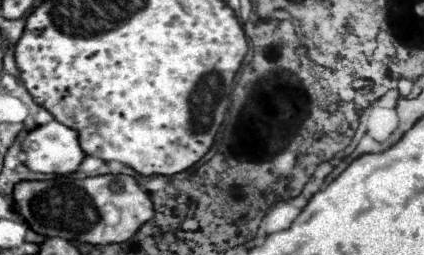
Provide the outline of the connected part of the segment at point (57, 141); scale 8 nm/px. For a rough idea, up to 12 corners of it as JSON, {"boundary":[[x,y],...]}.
{"boundary":[[51,120],[21,148],[33,172],[71,174],[85,152],[77,132]]}

